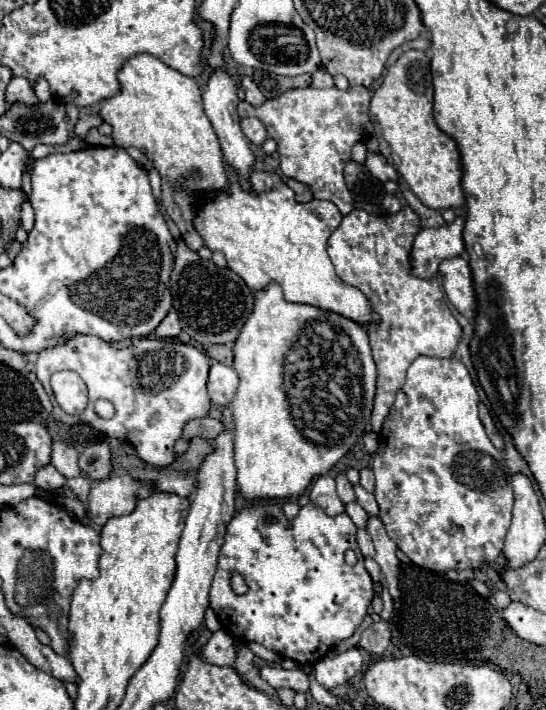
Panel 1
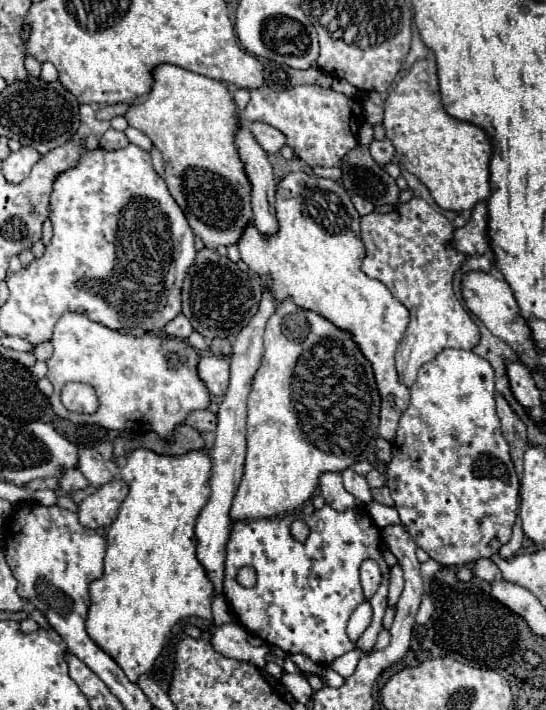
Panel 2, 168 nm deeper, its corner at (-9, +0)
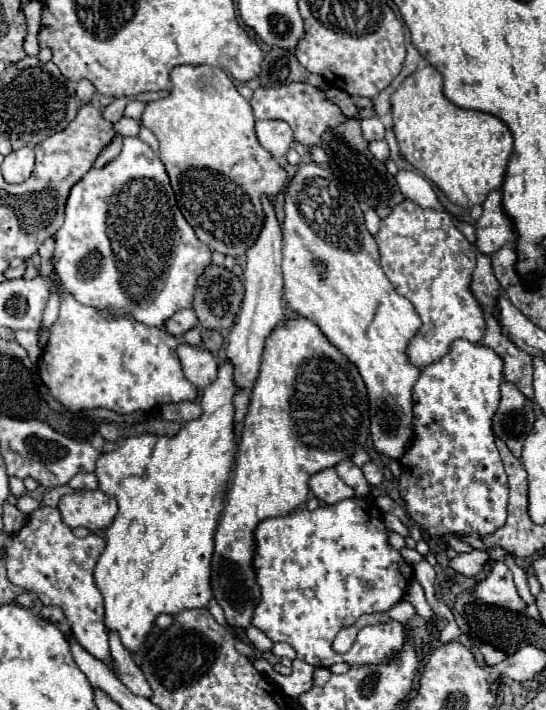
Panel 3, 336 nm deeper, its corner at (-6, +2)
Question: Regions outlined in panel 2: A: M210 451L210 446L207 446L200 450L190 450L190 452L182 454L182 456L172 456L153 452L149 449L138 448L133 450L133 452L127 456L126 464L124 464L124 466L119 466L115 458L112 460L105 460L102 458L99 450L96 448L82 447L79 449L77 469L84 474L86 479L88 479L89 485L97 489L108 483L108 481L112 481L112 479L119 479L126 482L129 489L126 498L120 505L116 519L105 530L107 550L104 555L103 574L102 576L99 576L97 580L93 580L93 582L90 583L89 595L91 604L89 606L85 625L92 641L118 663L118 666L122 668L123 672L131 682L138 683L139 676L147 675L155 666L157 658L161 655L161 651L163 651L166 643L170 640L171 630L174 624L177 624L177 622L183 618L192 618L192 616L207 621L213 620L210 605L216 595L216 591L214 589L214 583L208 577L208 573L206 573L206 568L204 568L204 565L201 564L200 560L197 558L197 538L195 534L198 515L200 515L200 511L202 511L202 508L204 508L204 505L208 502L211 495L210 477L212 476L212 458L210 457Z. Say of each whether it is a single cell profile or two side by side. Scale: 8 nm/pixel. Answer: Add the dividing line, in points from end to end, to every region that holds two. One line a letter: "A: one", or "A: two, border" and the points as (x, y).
A: one

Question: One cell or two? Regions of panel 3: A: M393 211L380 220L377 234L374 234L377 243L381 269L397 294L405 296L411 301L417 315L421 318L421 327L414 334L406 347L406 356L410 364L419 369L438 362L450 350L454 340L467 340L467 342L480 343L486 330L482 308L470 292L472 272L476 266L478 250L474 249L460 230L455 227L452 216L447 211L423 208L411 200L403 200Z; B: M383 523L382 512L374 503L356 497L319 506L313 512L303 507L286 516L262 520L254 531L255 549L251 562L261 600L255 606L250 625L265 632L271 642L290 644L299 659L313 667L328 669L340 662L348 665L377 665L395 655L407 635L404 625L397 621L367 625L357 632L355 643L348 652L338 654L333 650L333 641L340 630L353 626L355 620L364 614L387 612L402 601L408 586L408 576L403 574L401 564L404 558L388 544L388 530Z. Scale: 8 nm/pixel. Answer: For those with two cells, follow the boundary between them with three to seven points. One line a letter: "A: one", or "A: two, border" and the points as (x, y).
A: one
B: one

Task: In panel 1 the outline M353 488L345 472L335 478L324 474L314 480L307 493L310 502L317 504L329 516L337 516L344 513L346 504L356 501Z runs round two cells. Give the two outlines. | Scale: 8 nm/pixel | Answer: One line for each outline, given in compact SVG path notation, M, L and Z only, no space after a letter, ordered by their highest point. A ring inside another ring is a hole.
M345 472L339 473L334 480L336 480L337 495L339 495L339 499L343 504L349 504L349 502L356 501L356 496L353 490L354 485L348 480Z
M328 474L318 476L310 485L307 493L311 499L310 502L317 504L329 516L344 513L346 504L343 504L337 495L336 480Z

